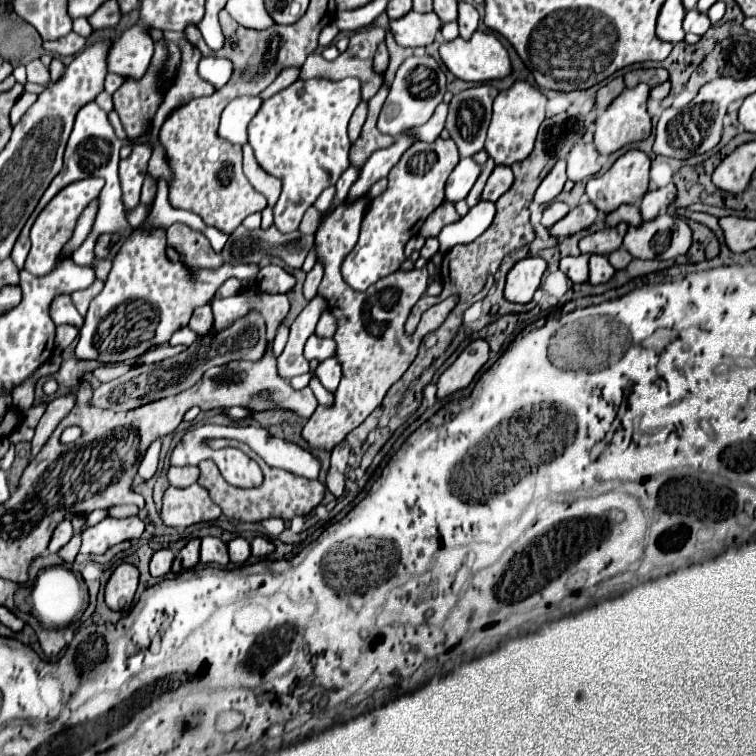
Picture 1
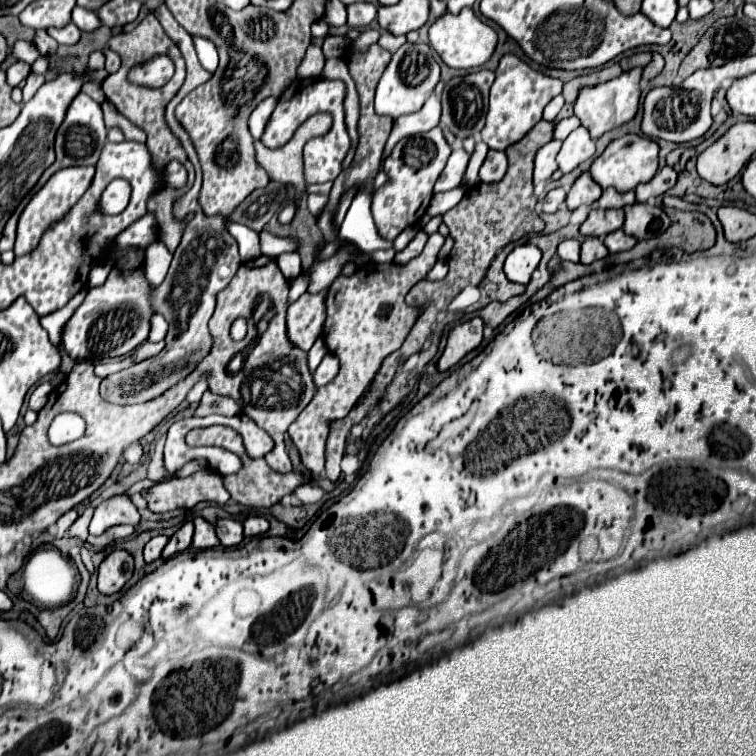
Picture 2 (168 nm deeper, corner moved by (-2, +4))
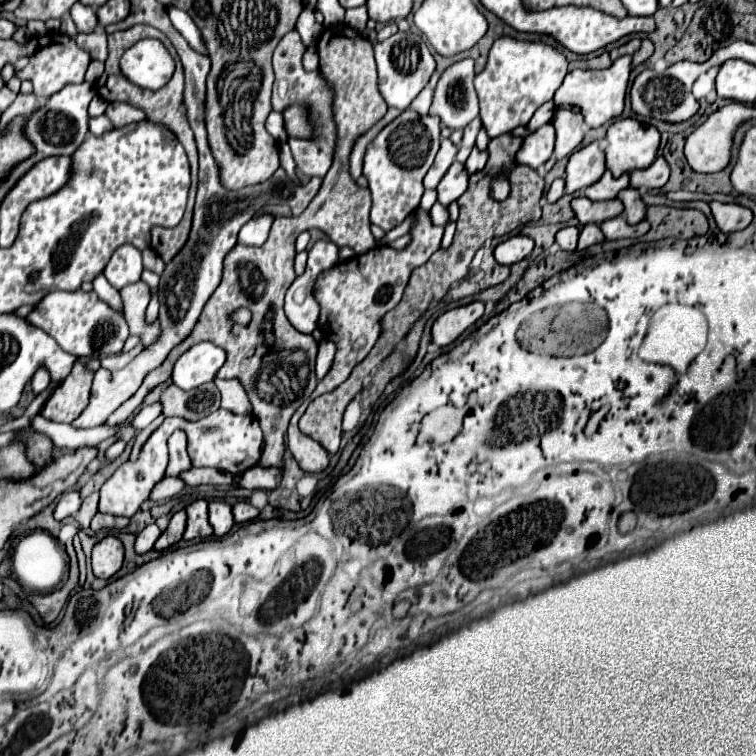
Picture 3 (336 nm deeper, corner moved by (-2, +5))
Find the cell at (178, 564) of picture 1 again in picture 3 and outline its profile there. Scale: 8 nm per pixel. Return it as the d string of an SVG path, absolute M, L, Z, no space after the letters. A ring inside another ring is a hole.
M179 510L173 514L167 530L161 534L161 538L155 542L155 550L163 552L167 548L171 548L173 544L177 544L183 538L185 532L185 510Z

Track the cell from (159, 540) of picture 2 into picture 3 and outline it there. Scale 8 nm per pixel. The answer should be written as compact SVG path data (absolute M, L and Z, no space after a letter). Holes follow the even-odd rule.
M149 524L143 532L137 534L137 540L135 540L135 552L137 554L145 554L149 550L153 550L153 544L157 542L157 538L161 536L161 530L157 524Z

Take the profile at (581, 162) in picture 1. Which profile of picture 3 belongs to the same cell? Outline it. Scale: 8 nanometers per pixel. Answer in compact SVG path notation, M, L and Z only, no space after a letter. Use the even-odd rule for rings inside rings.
M555 110L555 130L557 130L557 142L555 142L555 158L561 160L565 156L571 156L575 150L579 150L583 138L585 138L585 120L579 112L573 110Z

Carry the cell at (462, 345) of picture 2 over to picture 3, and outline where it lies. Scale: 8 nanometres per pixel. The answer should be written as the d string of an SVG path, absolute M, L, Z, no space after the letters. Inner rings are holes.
M471 302L439 316L433 324L433 342L439 348L451 346L469 326L473 326L483 316L483 308L485 306L481 302Z

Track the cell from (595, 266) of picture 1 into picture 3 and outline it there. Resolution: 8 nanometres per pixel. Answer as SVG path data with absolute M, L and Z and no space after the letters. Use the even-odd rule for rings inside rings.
M587 224L587 226L581 228L577 250L583 252L583 250L587 250L589 246L593 246L593 244L601 244L601 242L605 242L605 236L603 236L603 232L599 230L599 226L597 226L597 224Z

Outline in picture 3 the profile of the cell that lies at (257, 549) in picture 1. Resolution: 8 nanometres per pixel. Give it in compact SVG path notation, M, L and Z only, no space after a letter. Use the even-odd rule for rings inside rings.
M237 502L233 506L233 516L235 516L235 522L237 524L249 524L249 522L257 520L259 510L253 508L249 502Z

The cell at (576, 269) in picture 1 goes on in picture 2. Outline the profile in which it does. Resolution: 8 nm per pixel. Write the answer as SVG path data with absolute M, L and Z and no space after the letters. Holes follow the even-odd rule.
M565 239L565 241L559 243L557 253L559 253L561 259L577 263L579 261L579 247L581 247L581 243L577 239Z

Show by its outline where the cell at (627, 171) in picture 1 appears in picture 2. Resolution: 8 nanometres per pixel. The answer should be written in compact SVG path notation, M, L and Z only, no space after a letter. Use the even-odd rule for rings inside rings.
M627 133L619 139L613 139L607 149L595 159L593 167L589 169L589 173L593 175L593 179L603 187L615 187L617 191L625 193L635 189L639 183L647 183L655 173L657 173L657 157L659 157L659 145L657 141L643 137L643 135L635 135L635 133Z

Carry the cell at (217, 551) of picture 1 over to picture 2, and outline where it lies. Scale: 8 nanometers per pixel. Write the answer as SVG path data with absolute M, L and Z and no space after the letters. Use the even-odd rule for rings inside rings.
M195 517L195 533L193 533L193 549L213 549L219 545L219 539L215 535L215 527L205 521L203 517Z

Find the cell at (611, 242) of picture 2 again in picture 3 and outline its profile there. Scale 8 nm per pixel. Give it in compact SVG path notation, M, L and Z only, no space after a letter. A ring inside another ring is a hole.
M617 216L615 220L609 220L609 222L603 222L601 224L601 230L605 234L607 240L621 240L621 238L641 238L647 230L649 230L649 222L643 220L635 226L627 224L623 216Z

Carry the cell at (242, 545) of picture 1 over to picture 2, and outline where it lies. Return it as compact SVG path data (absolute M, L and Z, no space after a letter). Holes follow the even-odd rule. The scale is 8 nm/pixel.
M219 519L215 529L223 547L235 547L243 541L243 529L237 519Z

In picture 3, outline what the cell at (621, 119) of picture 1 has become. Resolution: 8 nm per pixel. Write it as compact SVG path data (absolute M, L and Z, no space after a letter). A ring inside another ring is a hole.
M621 56L607 70L573 70L565 76L559 92L555 94L557 108L575 108L583 114L589 128L599 128L607 120L621 116L625 108L625 94L631 76L631 56Z

